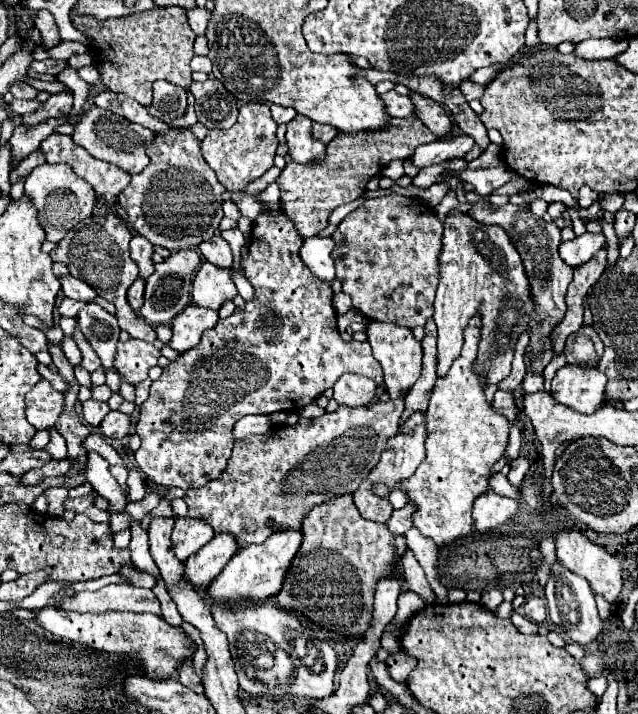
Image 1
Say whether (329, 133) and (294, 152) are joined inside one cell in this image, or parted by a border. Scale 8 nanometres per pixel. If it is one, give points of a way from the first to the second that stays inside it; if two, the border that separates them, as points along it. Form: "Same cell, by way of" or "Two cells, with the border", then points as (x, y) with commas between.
Two cells, with the border (313, 123), (312, 136), (316, 140), (319, 140), (320, 142), (323, 142), (327, 145)

